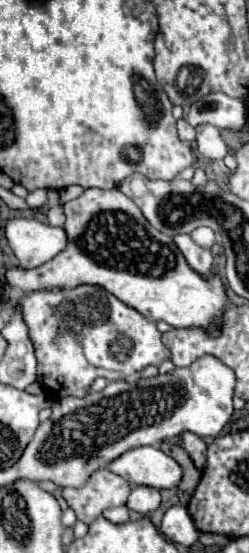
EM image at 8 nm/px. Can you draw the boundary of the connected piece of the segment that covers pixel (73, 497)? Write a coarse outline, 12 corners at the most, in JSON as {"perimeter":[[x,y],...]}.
{"perimeter":[[108,469],[62,497],[86,525],[124,505],[130,483]]}

